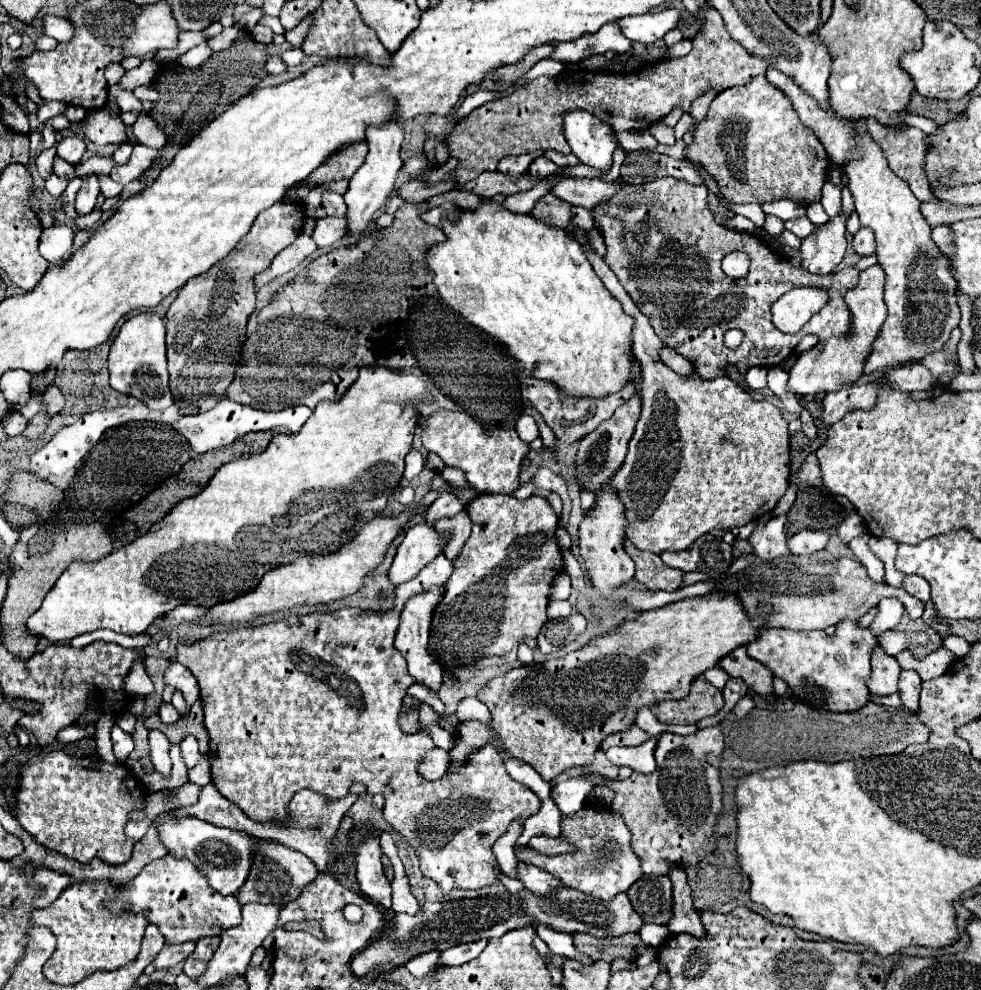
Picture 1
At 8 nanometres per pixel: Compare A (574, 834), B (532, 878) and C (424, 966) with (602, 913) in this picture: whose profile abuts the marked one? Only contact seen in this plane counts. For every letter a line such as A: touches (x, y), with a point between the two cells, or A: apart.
A: touches (593, 895)
B: touches (543, 895)
C: touches (421, 953)

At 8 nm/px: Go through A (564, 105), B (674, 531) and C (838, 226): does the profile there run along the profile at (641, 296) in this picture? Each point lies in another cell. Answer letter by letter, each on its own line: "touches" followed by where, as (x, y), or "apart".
A: apart
B: touches (633, 302)
C: touches (815, 273)

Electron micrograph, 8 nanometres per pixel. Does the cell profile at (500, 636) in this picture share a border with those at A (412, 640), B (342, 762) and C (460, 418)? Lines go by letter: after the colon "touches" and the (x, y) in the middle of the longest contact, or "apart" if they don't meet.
A: touches (429, 631)
B: touches (450, 574)
C: touches (494, 493)

